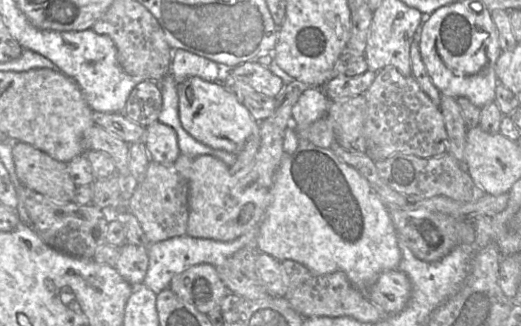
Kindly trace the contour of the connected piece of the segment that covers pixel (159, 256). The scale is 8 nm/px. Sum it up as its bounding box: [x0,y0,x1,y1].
[143,225,258,294]

